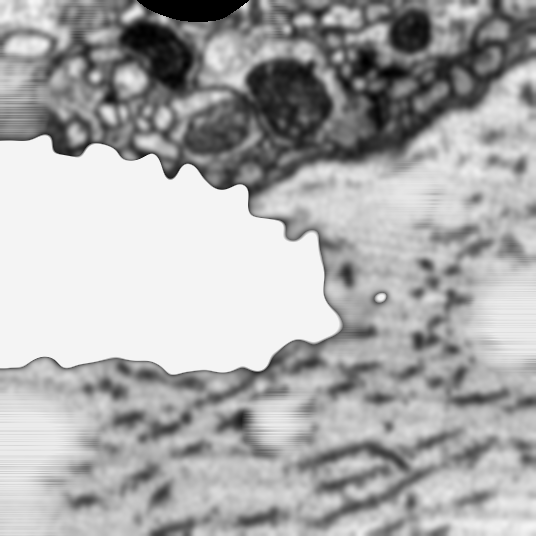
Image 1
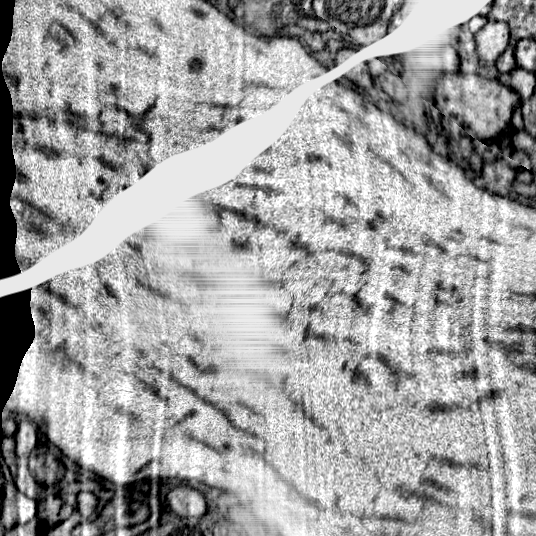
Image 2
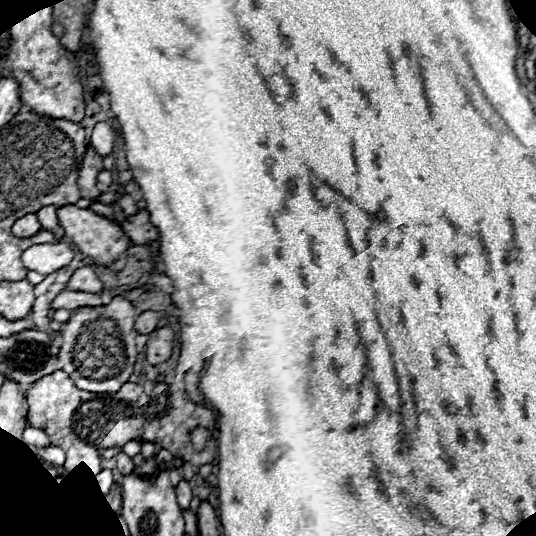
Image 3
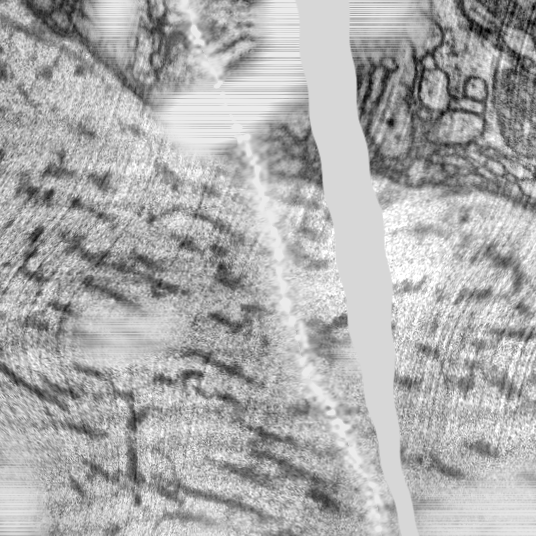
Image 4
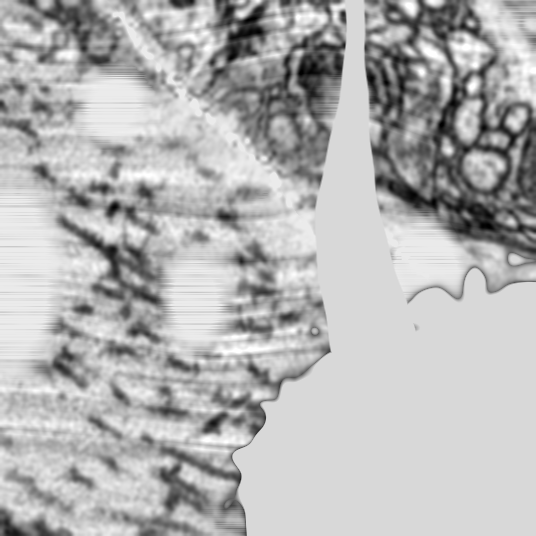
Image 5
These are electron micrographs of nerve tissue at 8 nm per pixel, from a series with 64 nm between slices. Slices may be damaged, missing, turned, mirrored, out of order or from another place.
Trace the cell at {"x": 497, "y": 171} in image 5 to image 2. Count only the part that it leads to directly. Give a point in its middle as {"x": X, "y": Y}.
{"x": 488, "y": 110}

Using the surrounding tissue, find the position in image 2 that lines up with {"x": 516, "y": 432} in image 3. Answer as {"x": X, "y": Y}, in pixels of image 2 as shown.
{"x": 73, "y": 227}

